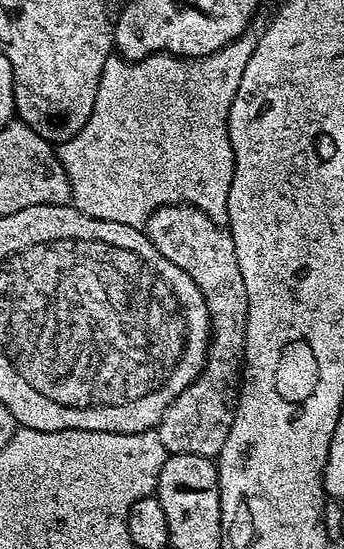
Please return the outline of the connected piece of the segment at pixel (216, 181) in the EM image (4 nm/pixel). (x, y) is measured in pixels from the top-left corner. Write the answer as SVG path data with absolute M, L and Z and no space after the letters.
M248 31L237 40L230 41L225 48L214 53L212 57L200 57L192 61L170 53L150 53L148 57L140 61L126 61L124 57L118 55L112 55L109 59L105 59L105 67L101 71L101 83L97 87L97 99L93 103L93 111L89 115L85 127L81 127L81 131L77 131L77 135L73 135L73 139L62 142L57 149L61 163L65 167L65 175L69 175L70 204L93 219L143 227L146 226L149 215L159 206L186 203L193 206L194 209L200 209L205 215L209 215L209 219L213 219L213 223L226 226L229 187L233 183L233 171L235 170L233 147L229 143L229 127L227 126L229 107L233 103L233 95L237 95L237 87L241 87L241 75L245 75L245 66L249 63L253 51L257 51L258 42L259 33Z

